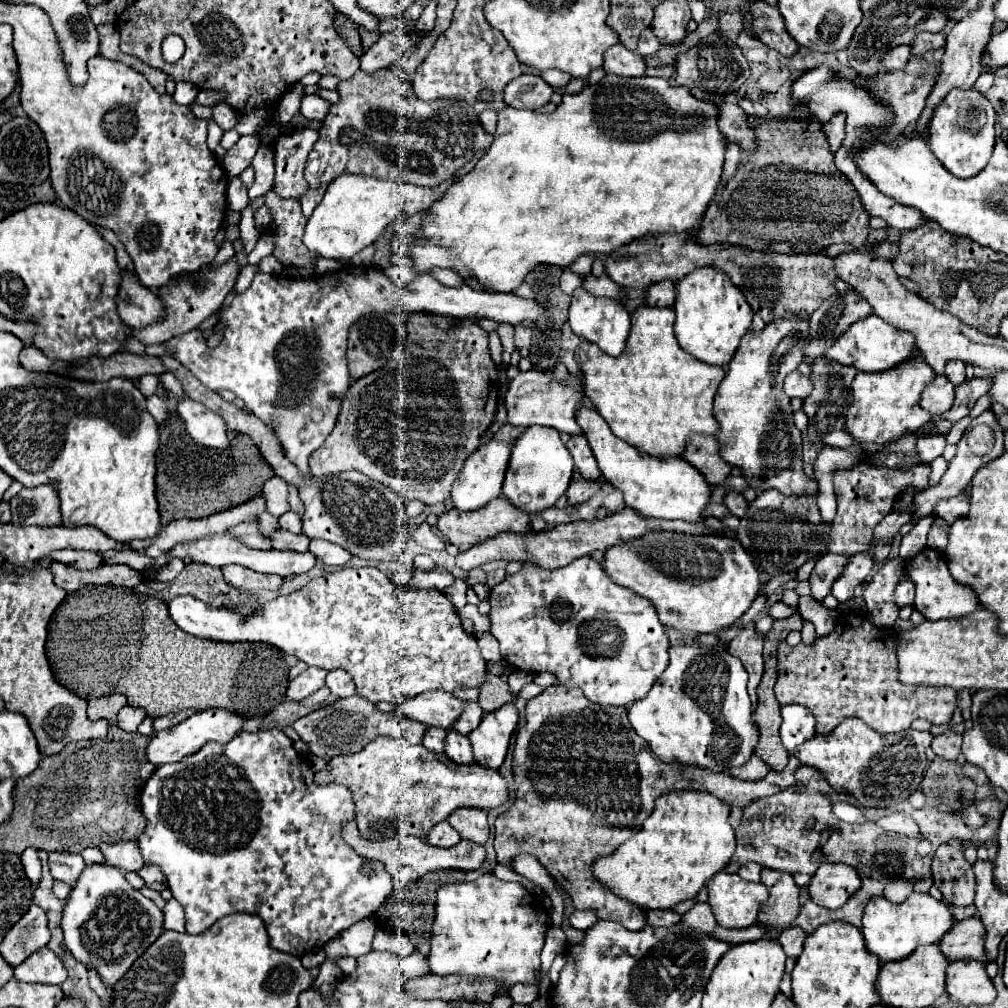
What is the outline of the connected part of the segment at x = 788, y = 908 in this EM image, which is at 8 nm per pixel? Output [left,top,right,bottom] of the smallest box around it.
[759,868,799,932]

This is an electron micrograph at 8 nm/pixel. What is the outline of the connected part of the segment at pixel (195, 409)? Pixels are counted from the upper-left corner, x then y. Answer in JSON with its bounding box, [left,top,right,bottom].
[177,398,229,448]

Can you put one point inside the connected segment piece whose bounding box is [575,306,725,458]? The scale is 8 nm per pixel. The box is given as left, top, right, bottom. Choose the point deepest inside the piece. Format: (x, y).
(654, 396)

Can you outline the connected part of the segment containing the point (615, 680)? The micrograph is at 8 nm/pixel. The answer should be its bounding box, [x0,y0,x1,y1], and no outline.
[489,556,669,706]

